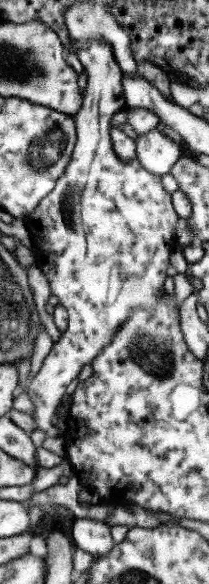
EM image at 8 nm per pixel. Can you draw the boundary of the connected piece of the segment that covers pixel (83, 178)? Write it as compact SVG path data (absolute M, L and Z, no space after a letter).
M99 40L78 41L76 46L78 46L76 47L76 55L82 65L86 78L81 107L73 117L76 133L75 145L73 146L71 158L66 163L62 174L56 179L53 189L33 208L33 212L25 217L26 220L33 221L33 225L36 228L32 231L32 235L34 237L34 244L36 245L34 247L34 252L37 266L46 277L46 281L48 281L50 295L58 299L58 303L67 313L67 328L60 333L58 341L53 342L49 354L44 358L42 366L40 366L38 372L29 380L30 383L25 391L34 405L32 418L36 424L36 428L42 430L45 434L50 434L52 431L53 419L55 418L58 405L60 405L63 395L65 394L64 389L66 386L70 384L71 380L74 380L74 378L77 377L82 366L91 365L92 361L94 361L94 357L96 357L96 355L98 355L106 345L112 343L116 331L126 323L130 311L136 309L136 307L138 307L138 309L144 309L146 313L152 313L152 311L154 311L154 304L158 301L158 297L160 297L160 293L162 293L164 280L166 280L166 268L168 268L169 265L170 253L178 246L178 242L175 238L174 227L179 221L179 216L176 214L176 211L172 206L171 194L164 191L164 188L162 188L160 176L156 176L151 172L144 170L135 158L122 162L114 154L109 137L109 122L112 116L114 116L114 113L126 109L126 104L124 93L122 92L122 86L120 86L120 79L122 79L123 74L113 59L111 48L105 42L100 42Z

